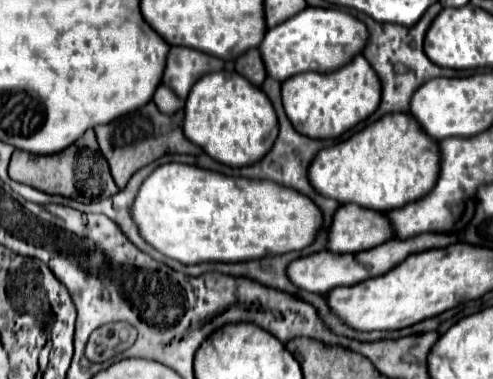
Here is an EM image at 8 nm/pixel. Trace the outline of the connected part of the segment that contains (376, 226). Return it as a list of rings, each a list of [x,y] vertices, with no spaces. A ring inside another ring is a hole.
[[[340,206],[328,236],[328,250],[338,254],[360,252],[392,238],[394,228],[386,214],[362,206]]]

